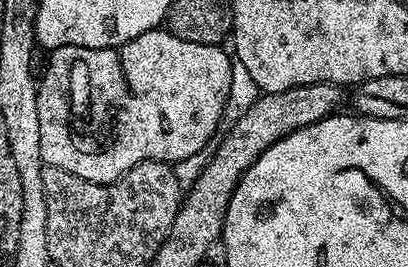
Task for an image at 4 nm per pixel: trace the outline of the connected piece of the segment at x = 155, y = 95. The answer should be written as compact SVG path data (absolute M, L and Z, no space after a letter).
M167 28L151 29L138 39L126 43L117 53L115 49L87 49L86 47L74 47L67 45L61 49L51 50L48 66L44 69L44 77L39 78L36 98L38 99L38 131L42 134L42 159L45 165L62 167L62 171L70 171L87 181L94 183L110 183L116 181L123 173L129 173L134 166L143 161L166 161L175 163L186 159L195 153L205 152L208 140L217 136L216 128L222 125L224 108L226 107L226 95L230 95L230 67L233 58L224 54L225 50L219 45L203 45L202 43L190 43L181 37L169 33Z

